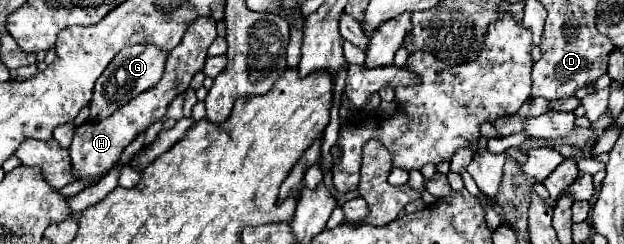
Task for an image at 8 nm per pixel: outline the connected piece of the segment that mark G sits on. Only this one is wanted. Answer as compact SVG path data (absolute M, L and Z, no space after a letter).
M132 45L122 49L114 61L104 69L104 73L98 77L94 85L94 95L90 101L90 119L92 121L102 121L110 117L110 113L116 113L122 105L138 97L142 91L148 91L154 87L164 71L164 61L168 53L158 51L154 45Z

